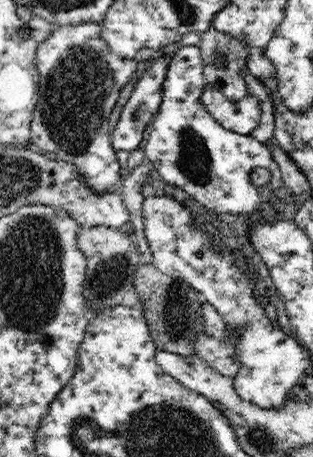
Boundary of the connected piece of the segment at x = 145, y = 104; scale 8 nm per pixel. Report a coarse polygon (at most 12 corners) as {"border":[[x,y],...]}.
{"border":[[171,59],[148,65],[110,134],[116,151],[138,149],[163,103]]}

